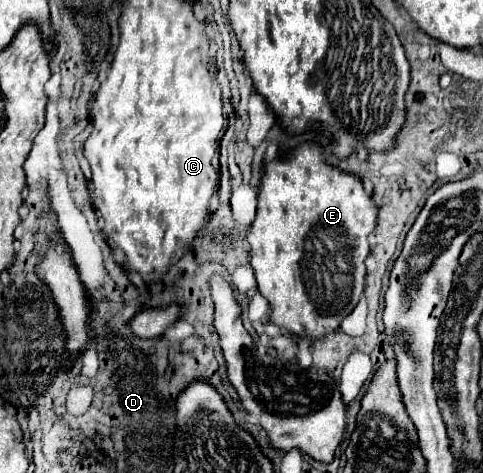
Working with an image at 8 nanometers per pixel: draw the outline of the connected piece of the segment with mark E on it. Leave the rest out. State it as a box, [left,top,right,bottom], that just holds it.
[248,142,378,338]

